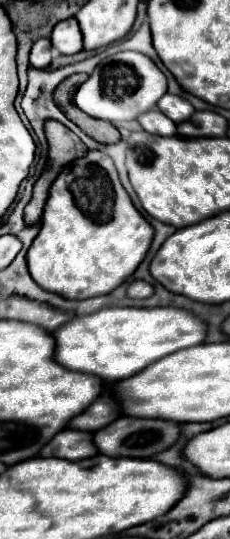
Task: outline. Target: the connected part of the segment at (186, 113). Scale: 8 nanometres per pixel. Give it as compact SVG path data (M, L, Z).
M164 94L160 100L158 100L158 108L160 112L164 112L170 120L174 120L176 124L178 122L184 122L188 120L192 114L194 114L194 106L180 98L180 96L174 96L174 94Z

